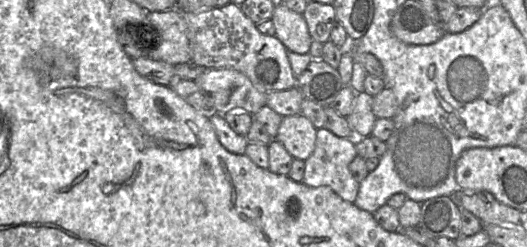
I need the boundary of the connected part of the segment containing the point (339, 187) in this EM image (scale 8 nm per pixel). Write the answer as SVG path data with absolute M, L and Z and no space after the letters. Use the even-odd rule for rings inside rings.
M324 127L317 129L315 149L305 160L303 183L310 187L328 186L343 200L353 203L360 185L349 169L349 164L357 155L355 138L338 137Z

